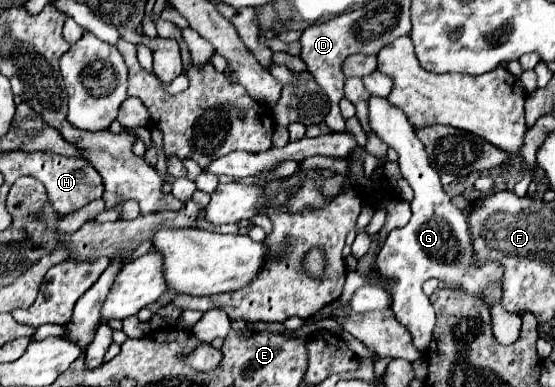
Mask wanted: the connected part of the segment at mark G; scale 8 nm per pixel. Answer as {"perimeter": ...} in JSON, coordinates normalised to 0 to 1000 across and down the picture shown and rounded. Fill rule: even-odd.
{"perimeter":[[[670,248],[667,326],[703,382],[717,393],[721,444],[746,491],[742,563],[728,589],[710,594],[699,610],[692,641],[685,646],[677,667],[677,687],[703,739],[706,806],[714,827],[721,827],[721,837],[735,848],[735,858],[742,863],[746,894],[757,910],[764,910],[771,889],[778,884],[778,848],[782,848],[782,796],[775,791],[771,765],[764,765],[760,755],[764,718],[789,718],[804,739],[832,749],[836,760],[868,775],[876,796],[886,796],[890,775],[876,765],[876,749],[905,729],[908,693],[897,677],[868,677],[868,682],[858,677],[840,553],[811,522],[807,501],[800,496],[793,475],[789,444],[771,419],[764,372],[757,372],[735,310],[728,310],[728,289],[699,269],[699,258]]]}

